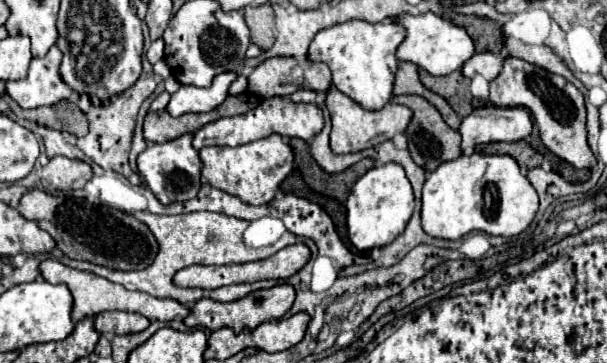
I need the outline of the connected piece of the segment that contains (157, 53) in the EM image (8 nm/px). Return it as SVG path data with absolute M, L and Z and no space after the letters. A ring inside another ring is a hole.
M162 37L156 39L156 41L152 41L152 45L150 45L146 57L148 57L148 61L150 61L152 65L164 57L164 39L162 39Z

